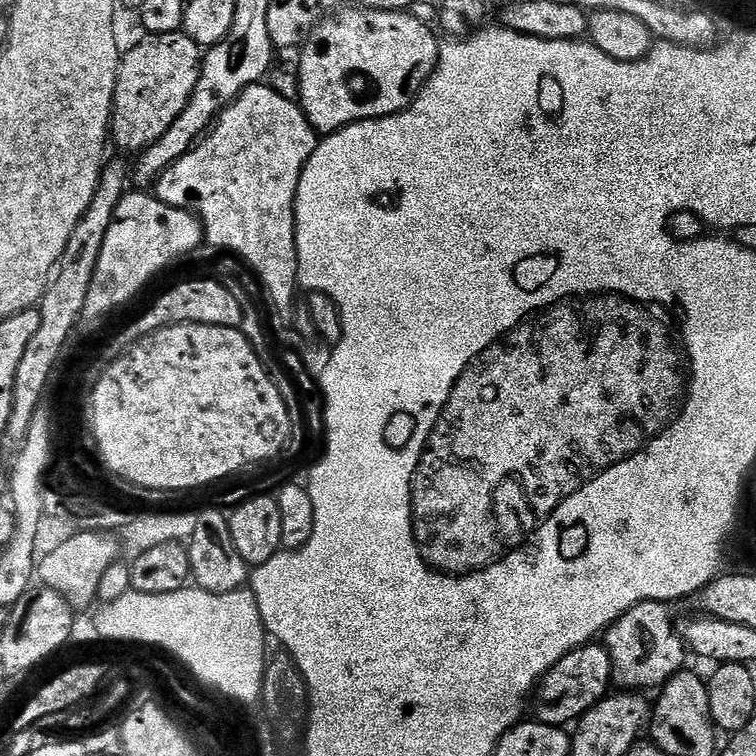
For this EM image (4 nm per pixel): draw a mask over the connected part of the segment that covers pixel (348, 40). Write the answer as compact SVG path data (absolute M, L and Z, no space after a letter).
M345 8L329 15L311 29L300 52L299 99L304 117L320 134L331 134L347 124L359 120L377 120L379 116L393 116L412 103L422 82L431 75L439 55L438 39L408 10L387 12L373 8Z

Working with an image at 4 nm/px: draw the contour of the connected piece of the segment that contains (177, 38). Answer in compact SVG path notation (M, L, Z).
M183 30L161 36L148 34L143 38L145 40L141 44L136 44L129 52L127 49L123 53L112 99L111 143L115 147L117 144L122 151L133 154L139 154L154 142L158 142L158 138L162 138L162 134L166 134L166 130L174 126L174 122L180 117L198 86L202 63L202 49Z

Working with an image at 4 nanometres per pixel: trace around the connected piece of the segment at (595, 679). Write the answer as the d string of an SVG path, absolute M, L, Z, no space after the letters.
M589 642L583 648L575 648L540 677L540 683L534 689L535 719L541 724L571 725L585 716L599 700L609 695L611 684L612 663L603 643Z

